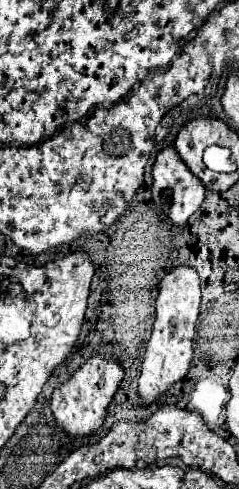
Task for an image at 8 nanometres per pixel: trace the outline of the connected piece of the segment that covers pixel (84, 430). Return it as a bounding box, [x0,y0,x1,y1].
[51,356,123,438]

